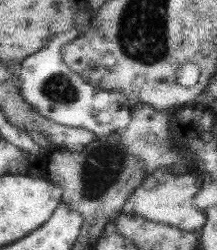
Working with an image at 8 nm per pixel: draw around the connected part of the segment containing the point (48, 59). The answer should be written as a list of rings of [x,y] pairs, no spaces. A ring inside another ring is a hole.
[[[72,29],[54,35],[50,42],[38,52],[27,56],[21,63],[17,78],[19,92],[38,114],[50,118],[52,122],[74,128],[84,128],[97,138],[108,138],[112,132],[126,128],[132,117],[134,102],[118,91],[100,89],[88,83],[80,73],[74,72],[65,63],[63,48],[77,39],[83,29]]]

